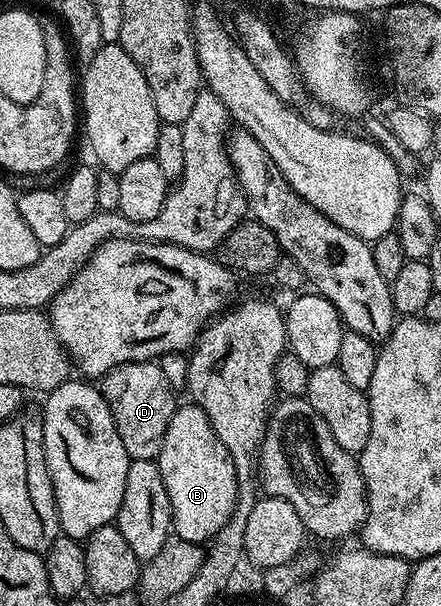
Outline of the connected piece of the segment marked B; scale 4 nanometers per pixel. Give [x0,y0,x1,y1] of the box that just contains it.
[158,402,236,544]

